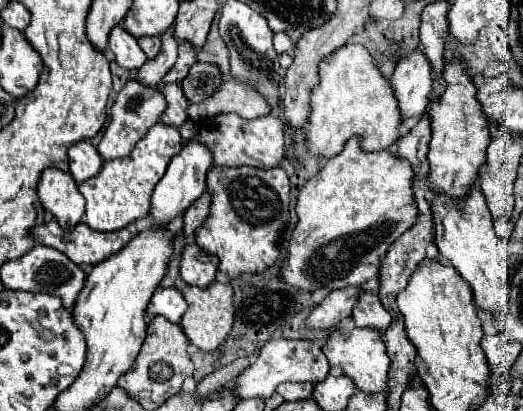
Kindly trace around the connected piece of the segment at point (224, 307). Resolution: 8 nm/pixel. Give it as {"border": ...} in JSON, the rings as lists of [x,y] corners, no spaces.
{"border":[[[213,281],[207,289],[199,289],[193,285],[187,285],[183,289],[183,297],[189,303],[189,309],[183,315],[181,327],[189,341],[199,347],[201,351],[215,351],[219,345],[223,345],[233,329],[235,321],[235,307],[233,307],[233,289],[231,285],[221,285]]]}

